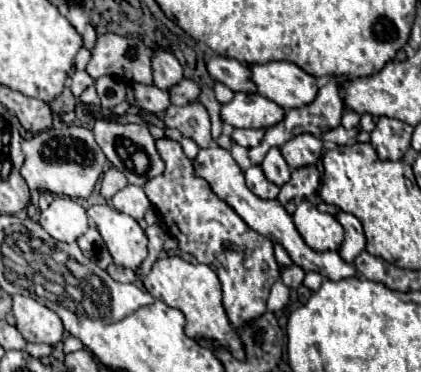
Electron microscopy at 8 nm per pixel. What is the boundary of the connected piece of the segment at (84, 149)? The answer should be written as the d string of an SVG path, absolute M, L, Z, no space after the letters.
M57 126L39 132L31 140L23 142L23 152L25 164L21 168L21 176L31 190L49 190L53 194L71 196L73 200L91 196L107 162L103 150L93 138L93 132L83 126Z

